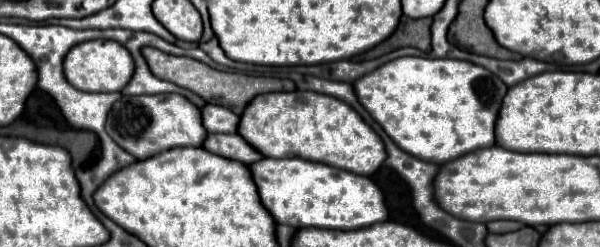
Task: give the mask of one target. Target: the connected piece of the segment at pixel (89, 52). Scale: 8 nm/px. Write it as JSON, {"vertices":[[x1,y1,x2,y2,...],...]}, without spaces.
{"vertices":[[92,40,82,42,70,50,64,60,64,74,72,86,84,92,122,92,134,76,132,54,118,42]]}

